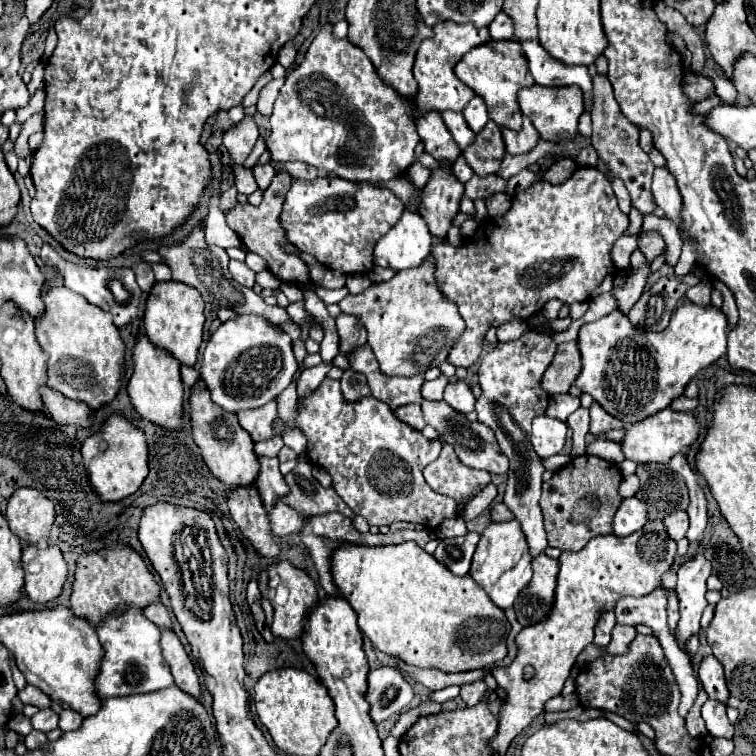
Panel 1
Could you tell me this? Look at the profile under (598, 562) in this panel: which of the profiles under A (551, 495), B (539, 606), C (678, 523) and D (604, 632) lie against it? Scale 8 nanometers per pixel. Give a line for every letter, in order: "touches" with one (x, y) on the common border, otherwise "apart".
A: touches (588, 542)
B: touches (553, 598)
C: touches (666, 531)
D: touches (597, 621)

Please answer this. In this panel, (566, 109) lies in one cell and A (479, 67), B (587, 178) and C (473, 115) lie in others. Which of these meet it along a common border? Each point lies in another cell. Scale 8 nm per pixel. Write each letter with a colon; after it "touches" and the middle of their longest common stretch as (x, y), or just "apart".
A: touches (518, 100)
B: apart
C: apart

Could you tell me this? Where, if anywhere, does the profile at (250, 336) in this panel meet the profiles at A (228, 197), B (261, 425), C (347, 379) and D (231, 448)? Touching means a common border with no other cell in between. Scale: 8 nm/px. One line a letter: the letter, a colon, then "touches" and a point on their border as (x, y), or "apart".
A: apart
B: touches (257, 407)
C: apart
D: touches (214, 400)

